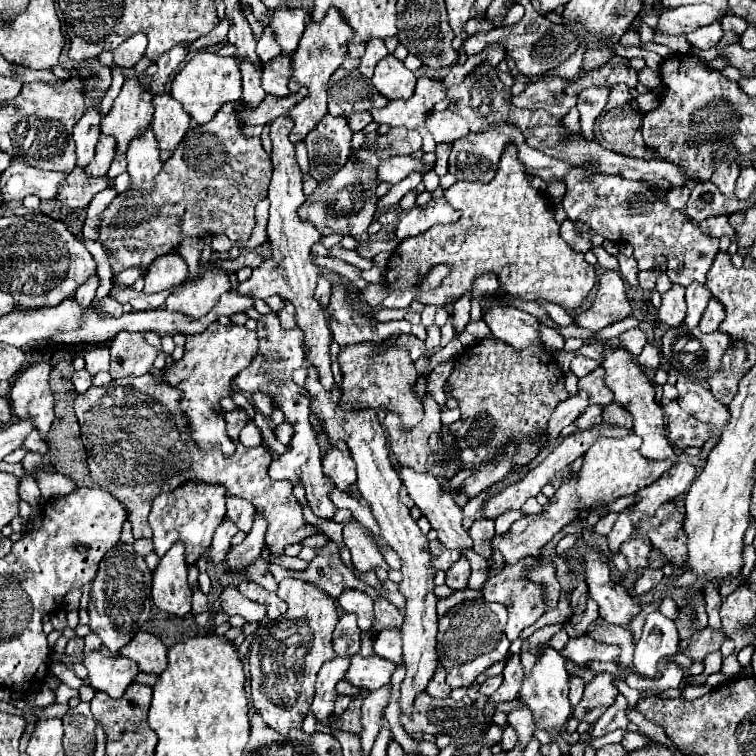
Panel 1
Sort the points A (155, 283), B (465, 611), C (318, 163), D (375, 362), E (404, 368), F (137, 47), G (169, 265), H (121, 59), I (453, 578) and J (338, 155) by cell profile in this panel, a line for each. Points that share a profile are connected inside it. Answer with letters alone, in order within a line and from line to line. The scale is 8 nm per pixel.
A G
B
C J
D E
F H
I

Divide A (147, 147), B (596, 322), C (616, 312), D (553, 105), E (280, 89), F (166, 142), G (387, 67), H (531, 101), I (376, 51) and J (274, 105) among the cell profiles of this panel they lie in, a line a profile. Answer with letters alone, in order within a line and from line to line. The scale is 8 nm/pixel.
A
B C
D H
E
F
G
I
J

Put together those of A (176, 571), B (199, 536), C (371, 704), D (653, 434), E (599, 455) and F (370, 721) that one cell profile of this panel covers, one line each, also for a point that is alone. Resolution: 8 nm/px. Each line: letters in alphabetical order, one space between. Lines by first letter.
A
B
C F
D
E

